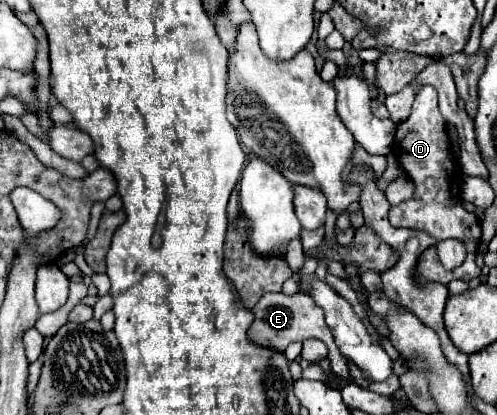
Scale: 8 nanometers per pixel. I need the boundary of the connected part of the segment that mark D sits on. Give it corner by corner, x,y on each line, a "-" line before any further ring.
423,87
419,91
419,97
415,97
413,101
411,115
397,125
393,149
393,155
415,183
415,193
409,201
391,207
388,217
391,225
396,228
425,231
433,235
437,241
445,241
451,237
463,241
467,247
467,259
459,267
459,279
471,281
481,273
481,269
475,265
475,253
481,239
481,225
477,215
465,211
463,207
459,193
461,177
457,177
457,161
451,155
451,145
445,127
447,123
439,113
437,93
431,93
431,87

